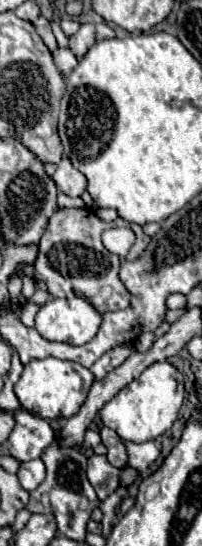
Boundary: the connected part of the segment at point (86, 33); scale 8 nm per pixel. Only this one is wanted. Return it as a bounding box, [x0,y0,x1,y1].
[69,23,95,59]

